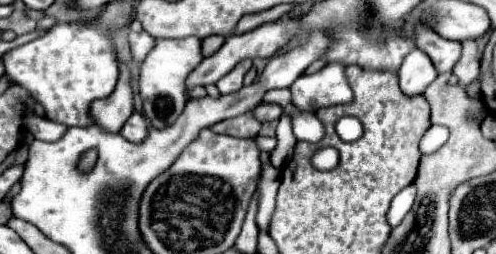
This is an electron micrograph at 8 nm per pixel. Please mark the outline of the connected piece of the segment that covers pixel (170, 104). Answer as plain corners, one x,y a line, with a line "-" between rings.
186,37
186,39
158,39
156,47
146,55
140,67
140,95
144,101
144,117
150,121
152,127
164,129
172,125
180,111
186,105
184,95
184,81
190,71
202,61
200,53
200,39

